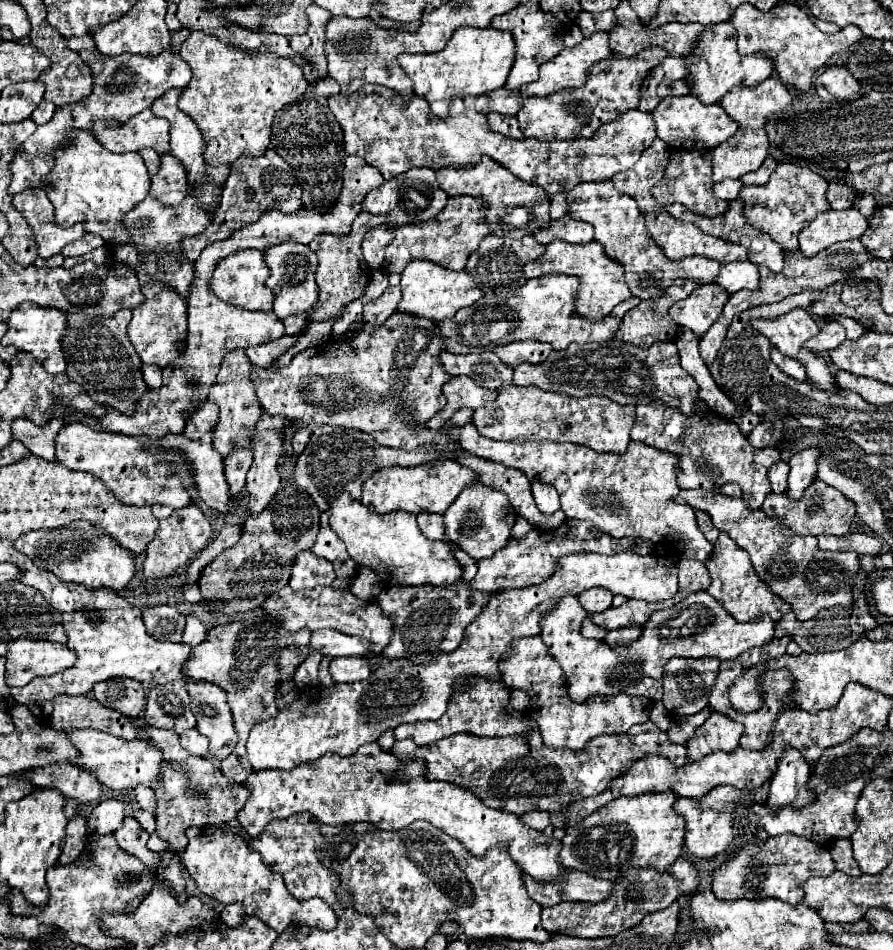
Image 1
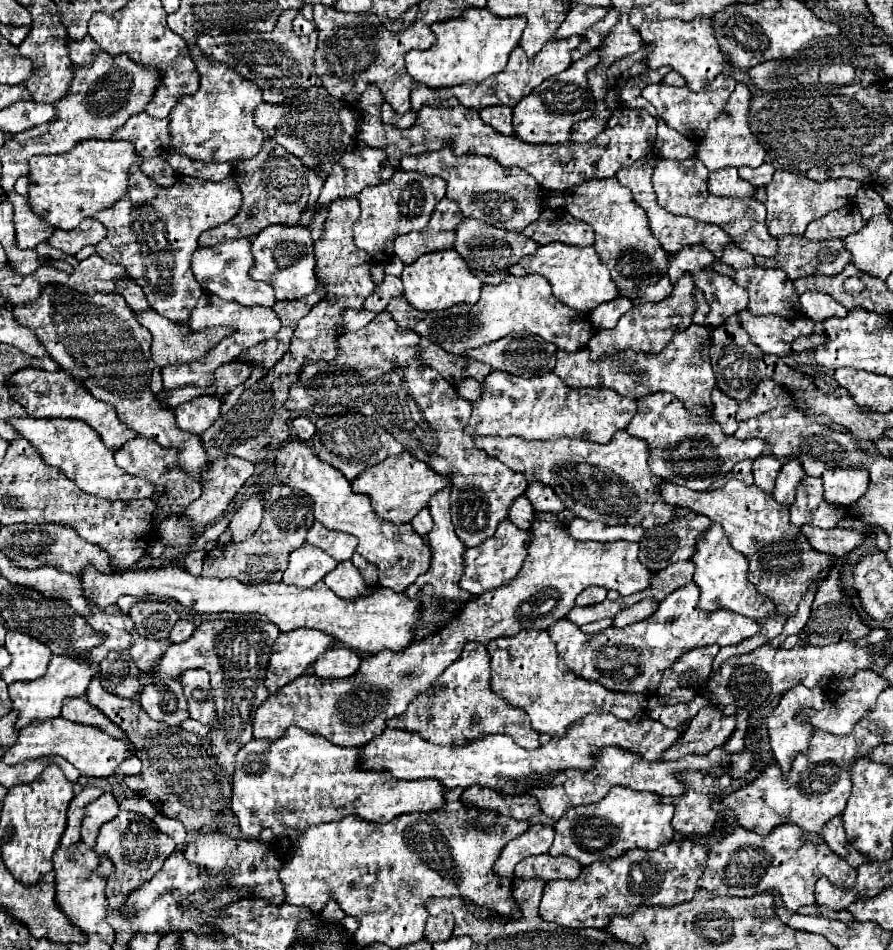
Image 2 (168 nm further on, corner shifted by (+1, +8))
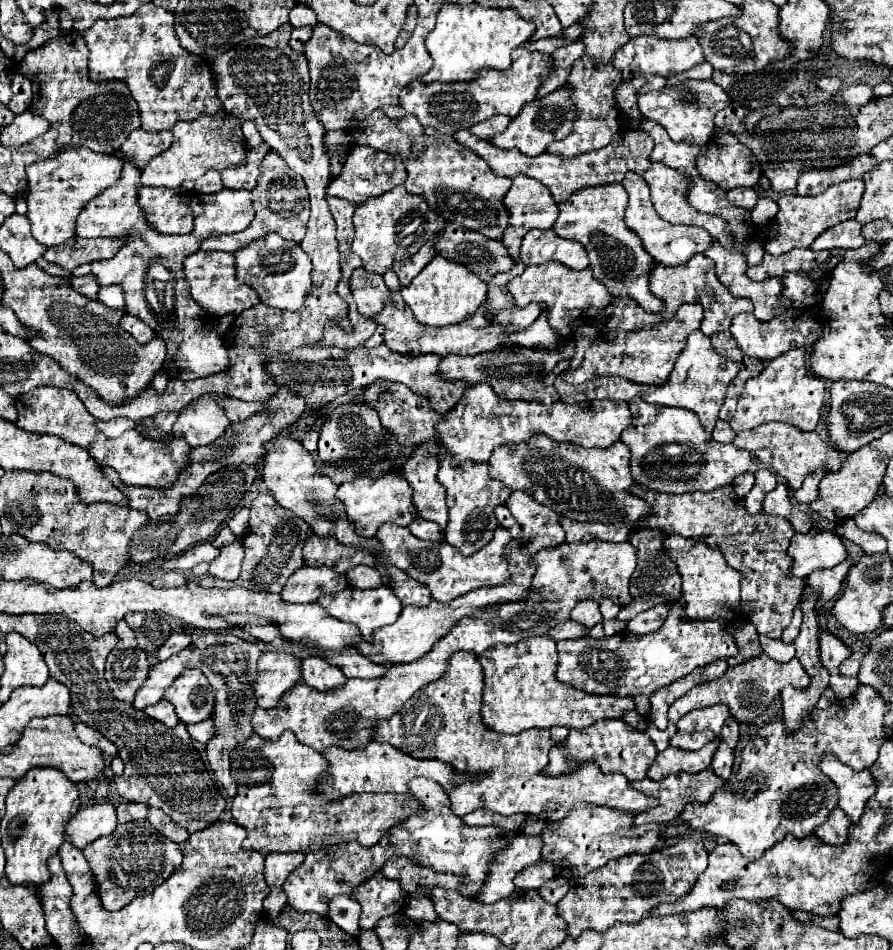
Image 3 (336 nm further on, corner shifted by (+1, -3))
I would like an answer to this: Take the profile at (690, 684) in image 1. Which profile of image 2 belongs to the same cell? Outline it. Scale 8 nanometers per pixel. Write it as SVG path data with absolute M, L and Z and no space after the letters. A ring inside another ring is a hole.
M704 646L702 650L690 650L680 656L680 660L664 672L658 686L658 698L668 700L668 704L690 702L710 676L712 660L718 650L720 646Z

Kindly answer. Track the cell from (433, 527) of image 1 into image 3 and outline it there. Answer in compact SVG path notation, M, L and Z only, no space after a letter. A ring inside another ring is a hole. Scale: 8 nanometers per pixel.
M422 517L416 519L416 521L412 521L408 525L408 529L410 529L410 533L414 533L414 537L428 539L428 541L438 541L440 535L442 535L442 531L438 529L438 525L434 525L434 523L430 523L430 521L422 519Z

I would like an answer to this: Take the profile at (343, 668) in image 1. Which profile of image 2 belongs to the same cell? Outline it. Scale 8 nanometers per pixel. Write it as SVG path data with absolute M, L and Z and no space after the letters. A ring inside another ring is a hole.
M334 646L320 654L312 664L312 670L318 678L350 678L360 668L360 656L350 648Z

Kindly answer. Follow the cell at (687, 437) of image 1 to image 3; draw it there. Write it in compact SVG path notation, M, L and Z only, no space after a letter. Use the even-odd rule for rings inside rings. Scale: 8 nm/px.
M632 401L630 403L632 411L632 427L626 429L620 437L622 443L630 447L632 459L630 459L630 469L634 473L634 479L654 491L664 491L672 495L680 493L712 493L724 485L732 485L732 481L750 471L752 465L752 455L746 453L746 449L734 449L734 445L722 445L712 439L710 433L706 433L696 417L696 413L680 407L660 407L660 405L650 405L646 401Z

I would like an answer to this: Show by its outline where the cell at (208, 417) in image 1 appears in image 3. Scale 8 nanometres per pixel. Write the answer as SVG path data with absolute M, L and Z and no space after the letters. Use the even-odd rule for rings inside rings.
M208 395L182 409L172 433L174 437L184 439L190 447L200 447L218 439L226 431L226 425L230 425L230 421L224 417L214 397Z

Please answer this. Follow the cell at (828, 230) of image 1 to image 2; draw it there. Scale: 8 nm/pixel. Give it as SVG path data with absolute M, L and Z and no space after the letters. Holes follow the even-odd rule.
M850 204L842 210L834 210L820 220L810 222L804 236L808 240L828 240L828 238L846 238L848 234L858 232L866 226L866 220L858 214L858 206Z

